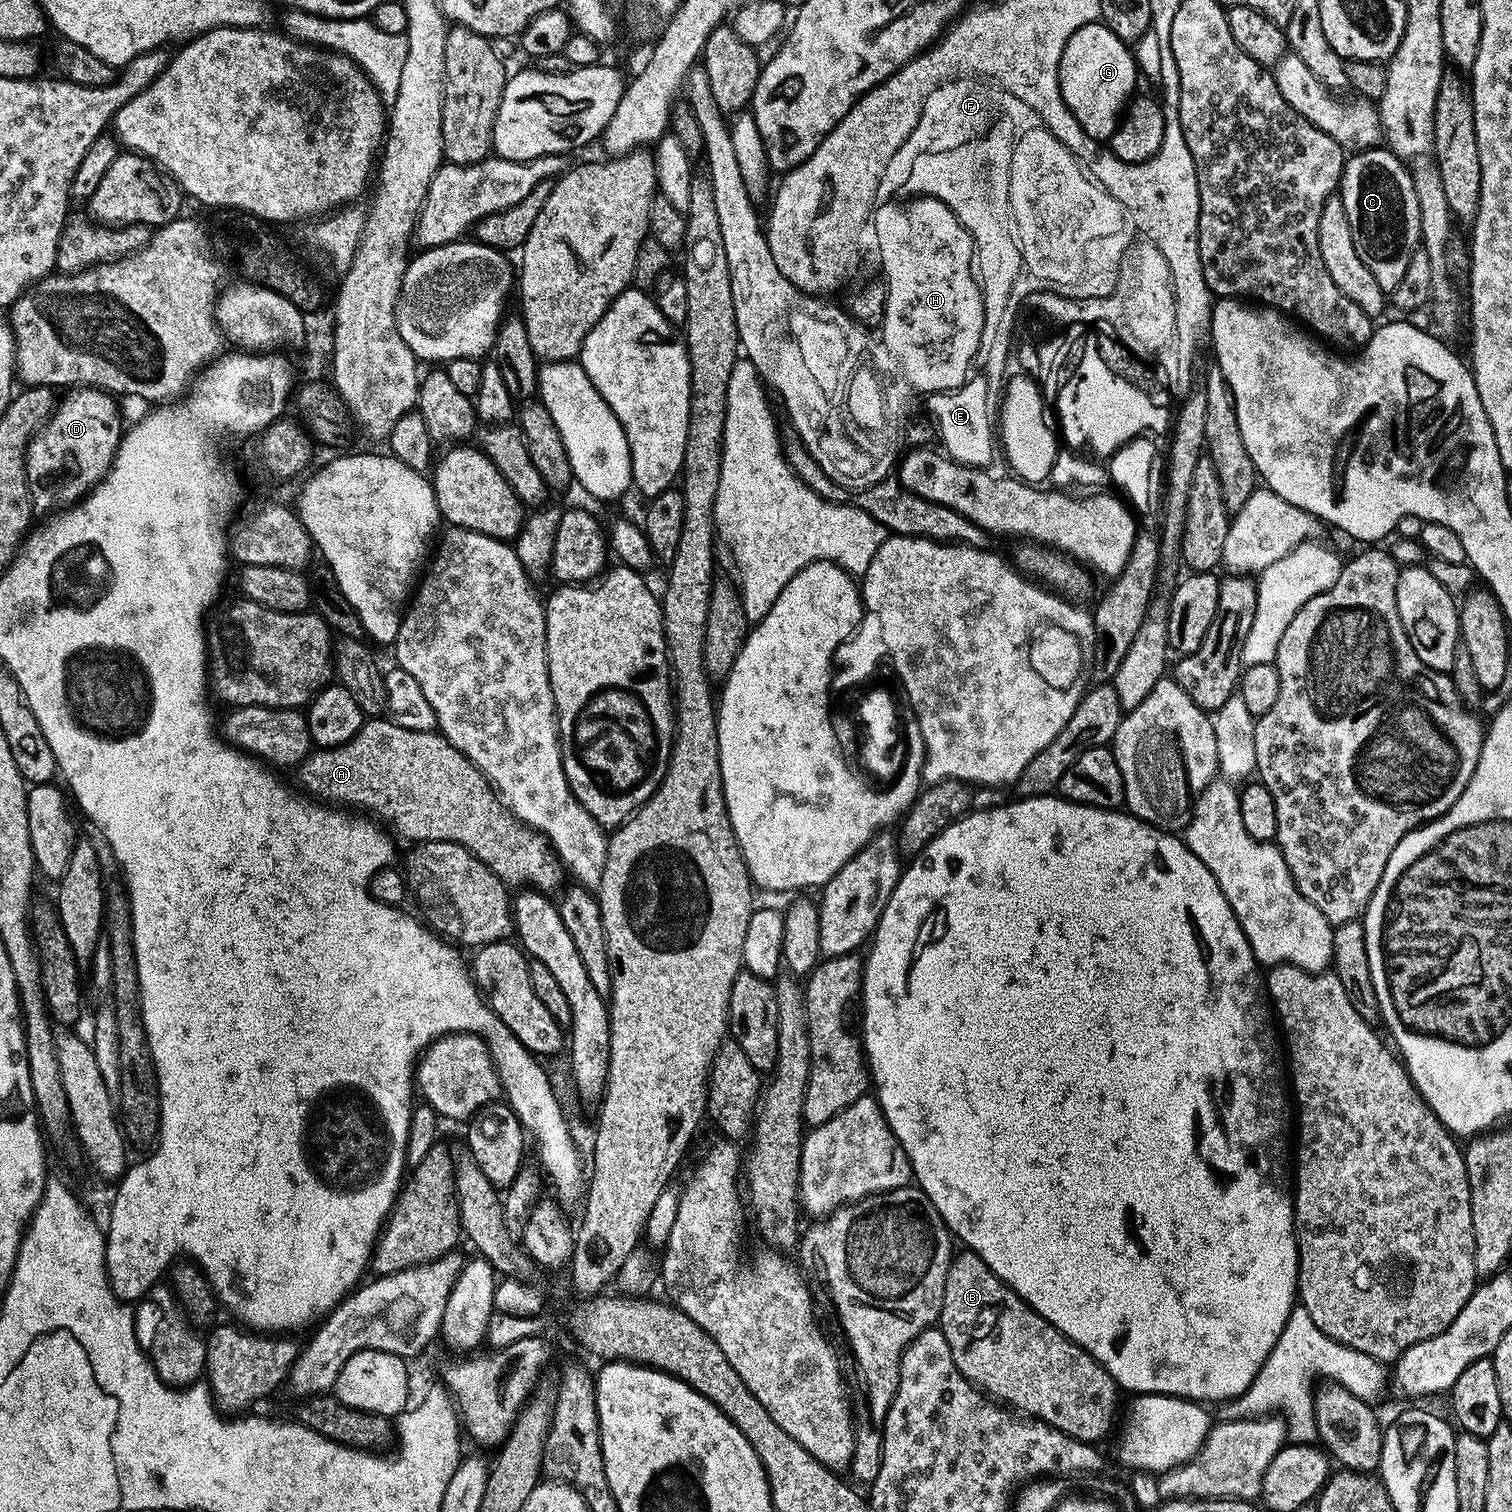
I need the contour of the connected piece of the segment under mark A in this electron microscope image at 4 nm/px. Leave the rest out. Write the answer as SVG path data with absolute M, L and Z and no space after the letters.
M370 718L350 742L309 753L307 759L298 766L296 774L307 795L338 806L354 806L356 808L353 809L372 815L397 837L400 835L402 839L410 840L408 842L454 842L464 846L504 885L520 884L516 886L552 894L563 882L564 876L566 880L565 869L557 860L552 845L539 832L521 824L505 808L487 778L457 748L450 746L450 742L439 731L406 730L393 724L391 719Z

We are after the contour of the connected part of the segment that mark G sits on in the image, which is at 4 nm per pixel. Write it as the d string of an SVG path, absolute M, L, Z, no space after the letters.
M1097 22L1077 28L1076 33L1070 38L1070 42L1066 42L1066 50L1062 50L1062 62L1058 66L1060 93L1070 114L1074 114L1074 118L1078 118L1078 126L1082 126L1089 141L1111 141L1117 126L1120 125L1120 117L1129 103L1130 97L1137 91L1137 89L1135 90L1136 60L1128 48L1131 47L1125 41L1120 40L1118 34L1114 34L1102 22Z

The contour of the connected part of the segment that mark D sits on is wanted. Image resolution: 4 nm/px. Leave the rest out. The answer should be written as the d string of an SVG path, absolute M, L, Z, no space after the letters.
M76 386L61 396L64 397L59 397L52 415L29 439L33 440L28 448L23 449L24 475L31 505L37 513L52 514L81 503L108 471L122 435L117 401L103 388Z

